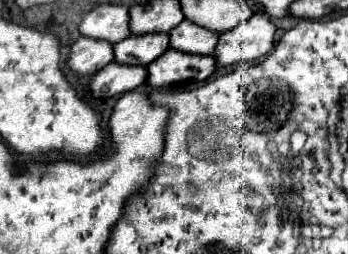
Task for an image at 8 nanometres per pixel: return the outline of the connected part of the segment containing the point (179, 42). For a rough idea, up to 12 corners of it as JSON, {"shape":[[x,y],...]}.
{"shape":[[181,22],[169,32],[169,48],[213,54],[221,34]]}

